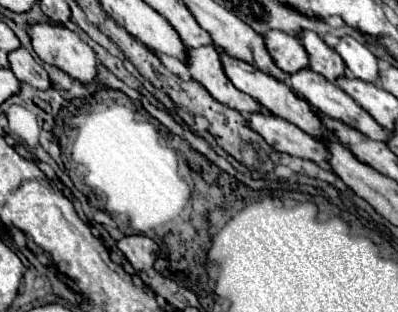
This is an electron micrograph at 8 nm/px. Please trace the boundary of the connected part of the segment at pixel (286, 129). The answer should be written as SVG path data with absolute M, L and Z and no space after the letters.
M253 113L247 125L253 131L257 131L277 151L295 155L301 159L309 159L317 165L327 165L327 147L323 147L319 139L307 135L293 123L287 123L285 119L279 119L277 115Z

